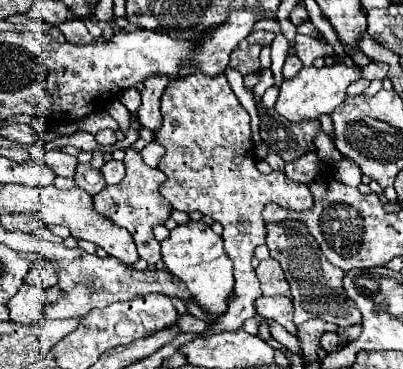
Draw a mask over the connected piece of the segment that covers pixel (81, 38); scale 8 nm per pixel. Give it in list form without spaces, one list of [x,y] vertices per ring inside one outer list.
[[[73,20],[73,24],[61,24],[59,30],[71,44],[97,44],[97,40],[89,34],[83,20]]]

